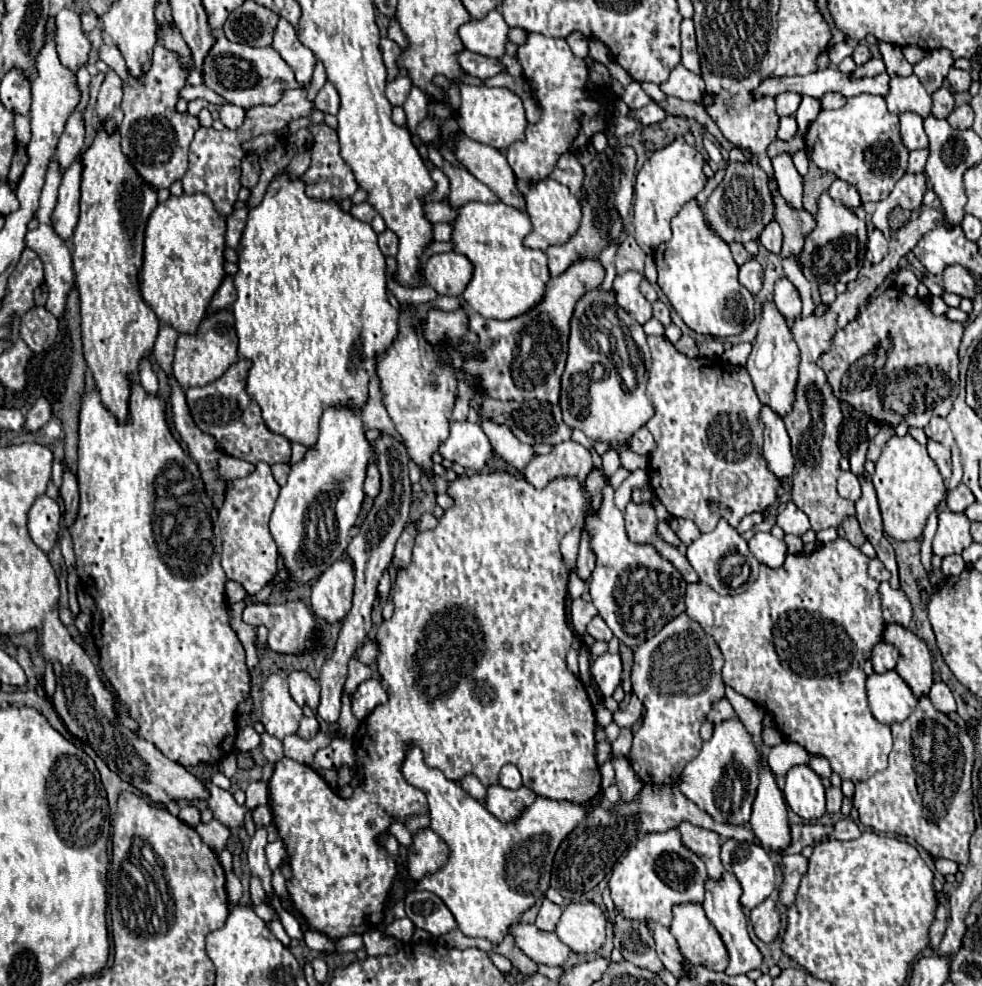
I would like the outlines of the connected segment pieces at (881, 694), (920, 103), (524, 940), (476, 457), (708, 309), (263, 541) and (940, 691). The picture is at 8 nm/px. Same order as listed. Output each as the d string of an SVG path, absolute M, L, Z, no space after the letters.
M887 671L883 675L869 675L867 693L873 717L883 725L905 721L917 705L917 697L895 671Z
M915 75L893 77L891 91L885 99L889 111L895 115L911 111L911 113L919 113L921 117L927 117L931 113L931 95L923 89L923 85Z
M515 925L513 933L517 947L535 963L561 967L573 955L571 949L567 949L567 945L563 945L555 933L541 931L535 925Z
M451 421L451 433L439 451L445 459L471 471L481 471L495 453L481 425L469 421Z
M693 199L671 219L673 237L655 251L659 287L677 315L695 333L713 337L739 335L755 319L753 295L737 281L737 263L731 257L729 245L711 231L701 211Z
M257 463L257 471L245 479L235 479L229 483L227 497L219 509L219 527L223 539L223 571L227 579L237 581L245 587L249 595L259 593L277 573L277 547L269 535L269 517L279 497L279 485L271 475L267 463Z
M943 681L933 683L933 687L931 687L931 691L929 691L929 697L931 697L935 709L939 709L941 713L953 713L953 711L955 711L953 693L951 693L951 689L949 689Z

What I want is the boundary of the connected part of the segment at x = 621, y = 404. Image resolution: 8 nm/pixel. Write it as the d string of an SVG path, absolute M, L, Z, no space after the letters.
M593 289L587 291L575 305L575 313L571 317L569 331L569 351L567 365L561 381L561 413L563 421L571 429L581 429L589 439L603 441L613 449L627 449L633 433L643 427L653 415L651 399L645 393L647 385L647 363L649 363L649 347L645 341L645 333L641 333L641 325L615 305L613 291Z

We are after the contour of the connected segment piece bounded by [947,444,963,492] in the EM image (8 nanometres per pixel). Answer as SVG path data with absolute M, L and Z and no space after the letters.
M956 444L952 446L951 453L952 475L948 481L947 492L957 487L957 485L959 485L959 483L961 482L963 476L963 466L959 455L959 449Z

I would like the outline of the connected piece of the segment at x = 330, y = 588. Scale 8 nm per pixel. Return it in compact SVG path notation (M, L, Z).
M343 559L335 561L315 583L311 593L311 611L327 623L343 621L351 609L353 567Z

